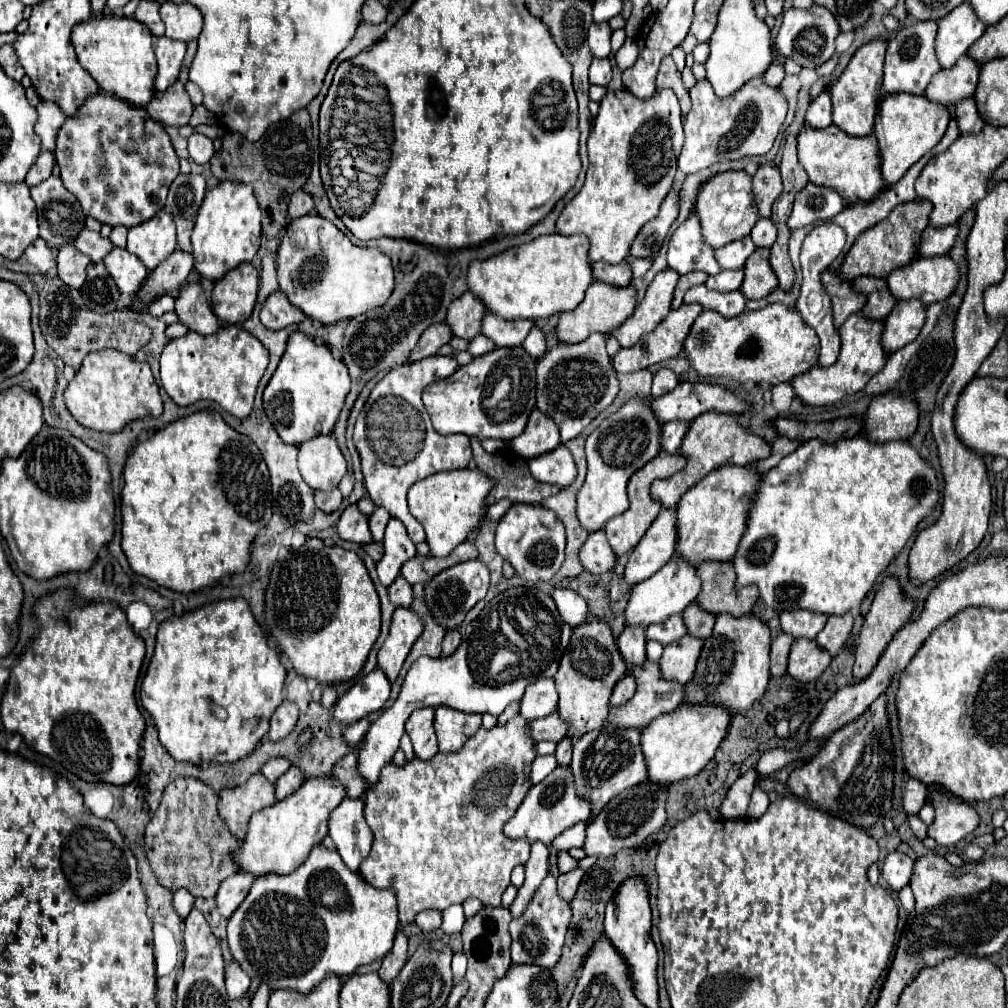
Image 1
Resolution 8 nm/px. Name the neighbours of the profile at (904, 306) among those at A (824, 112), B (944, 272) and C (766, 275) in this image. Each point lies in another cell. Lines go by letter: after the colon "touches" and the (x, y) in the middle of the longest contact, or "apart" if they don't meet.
A: apart
B: touches (914, 298)
C: apart

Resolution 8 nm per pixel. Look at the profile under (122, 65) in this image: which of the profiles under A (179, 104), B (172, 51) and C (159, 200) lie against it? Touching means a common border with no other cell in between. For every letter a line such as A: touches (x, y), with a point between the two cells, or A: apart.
A: touches (151, 100)
B: touches (156, 64)
C: touches (122, 99)

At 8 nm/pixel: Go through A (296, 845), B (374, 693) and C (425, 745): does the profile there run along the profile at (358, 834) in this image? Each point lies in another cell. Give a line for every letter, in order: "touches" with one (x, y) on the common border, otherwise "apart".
A: touches (331, 812)
B: apart
C: apart

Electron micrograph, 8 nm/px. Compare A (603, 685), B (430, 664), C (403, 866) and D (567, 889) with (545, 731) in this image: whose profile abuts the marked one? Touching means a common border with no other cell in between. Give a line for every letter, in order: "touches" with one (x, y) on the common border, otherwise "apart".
A: touches (566, 720)
B: apart
C: touches (530, 733)
D: apart

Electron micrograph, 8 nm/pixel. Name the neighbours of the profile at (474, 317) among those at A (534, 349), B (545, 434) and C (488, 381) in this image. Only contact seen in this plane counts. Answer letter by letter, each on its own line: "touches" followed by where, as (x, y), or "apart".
A: apart
B: apart
C: apart

